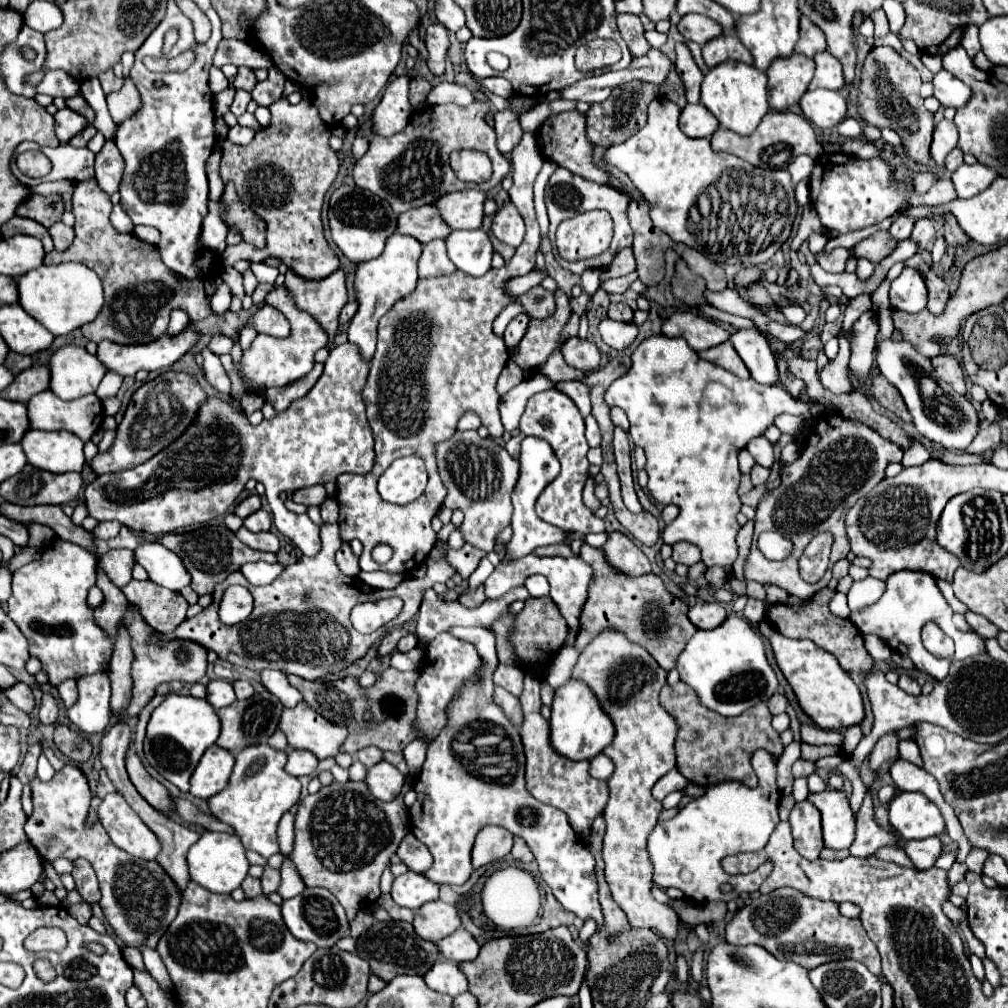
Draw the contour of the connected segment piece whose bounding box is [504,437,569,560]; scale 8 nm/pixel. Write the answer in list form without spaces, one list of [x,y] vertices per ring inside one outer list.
[[[525,437],[523,443],[521,443],[521,451],[519,451],[519,465],[521,465],[519,481],[513,489],[513,507],[515,507],[513,519],[511,519],[513,537],[511,537],[509,545],[506,545],[507,551],[504,558],[509,560],[523,557],[527,553],[533,553],[537,547],[543,547],[543,545],[561,545],[569,537],[567,531],[563,531],[555,525],[549,525],[535,515],[537,497],[559,475],[559,459],[555,457],[551,445],[541,437]]]

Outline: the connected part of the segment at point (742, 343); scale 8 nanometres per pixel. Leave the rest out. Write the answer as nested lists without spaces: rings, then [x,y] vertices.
[[[739,329],[731,335],[731,343],[757,383],[775,385],[779,381],[779,371],[771,347],[757,329]]]

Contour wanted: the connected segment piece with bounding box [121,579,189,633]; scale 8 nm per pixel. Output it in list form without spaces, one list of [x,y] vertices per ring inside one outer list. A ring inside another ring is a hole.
[[[135,581],[121,589],[127,601],[133,601],[139,609],[145,609],[145,619],[157,631],[169,633],[175,631],[187,619],[189,603],[181,597],[181,593],[165,589],[153,581]]]

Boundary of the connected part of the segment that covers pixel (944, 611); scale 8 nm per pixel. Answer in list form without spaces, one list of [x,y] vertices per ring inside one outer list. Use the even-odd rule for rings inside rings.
[[[897,571],[887,579],[887,589],[883,597],[859,611],[851,611],[849,619],[857,625],[857,629],[865,635],[877,635],[881,637],[893,651],[899,651],[901,655],[907,655],[913,665],[929,675],[935,681],[941,681],[949,673],[949,665],[955,659],[965,659],[973,657],[977,653],[985,653],[985,641],[977,633],[963,633],[957,631],[955,625],[951,623],[951,607],[941,595],[939,587],[935,585],[935,579],[929,573],[921,571]],[[927,621],[937,621],[937,625],[955,641],[955,655],[951,659],[937,659],[933,657],[921,643],[921,629]]]

